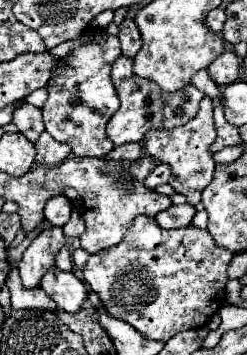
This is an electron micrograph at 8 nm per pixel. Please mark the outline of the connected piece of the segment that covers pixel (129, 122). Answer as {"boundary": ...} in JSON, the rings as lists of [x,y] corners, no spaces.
{"boundary":[[[123,55],[113,63],[111,77],[113,77],[113,85],[117,89],[117,95],[121,99],[119,111],[107,123],[107,135],[115,145],[141,141],[143,135],[151,129],[173,129],[173,127],[189,123],[189,119],[197,115],[199,103],[205,97],[193,85],[179,89],[175,93],[165,93],[157,83],[137,77],[133,73],[133,59],[127,59]]]}

